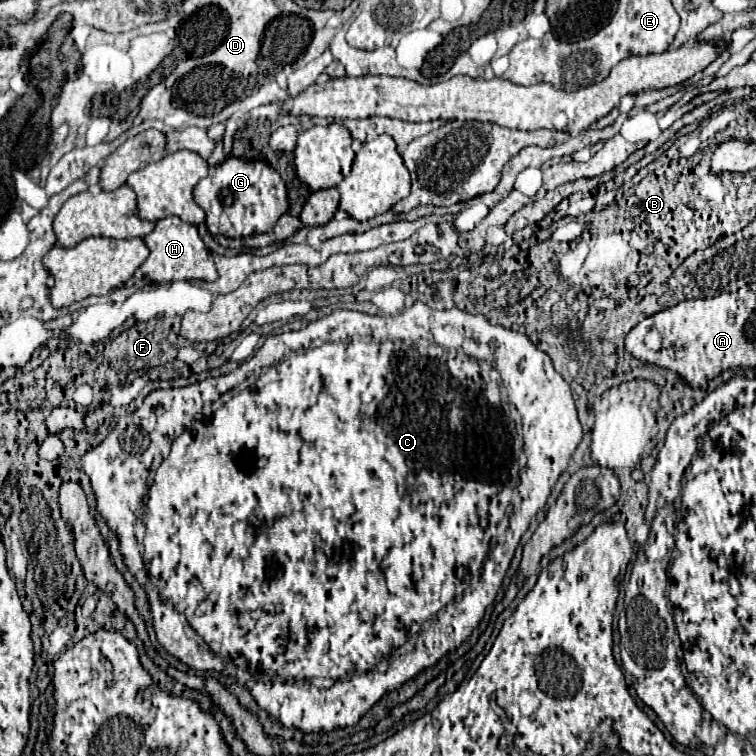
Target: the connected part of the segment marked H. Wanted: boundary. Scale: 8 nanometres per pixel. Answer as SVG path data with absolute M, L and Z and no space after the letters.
M166 217L156 221L154 231L144 237L146 247L150 249L148 259L142 263L140 271L150 277L154 283L170 283L170 281L192 281L192 279L202 279L202 281L216 281L216 267L212 261L210 251L206 249L204 241L198 235L198 229L180 217Z

